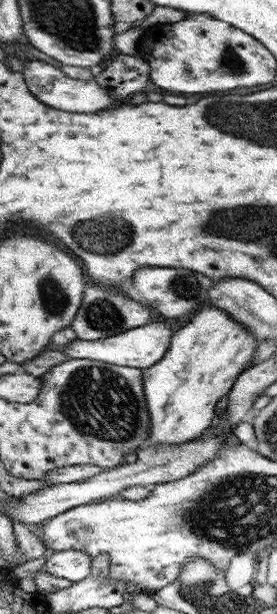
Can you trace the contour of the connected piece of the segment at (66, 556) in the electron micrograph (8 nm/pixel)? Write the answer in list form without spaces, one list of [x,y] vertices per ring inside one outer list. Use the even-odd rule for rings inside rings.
[[[82,550],[58,551],[44,564],[44,569],[74,582],[80,582],[93,574],[95,556]]]

